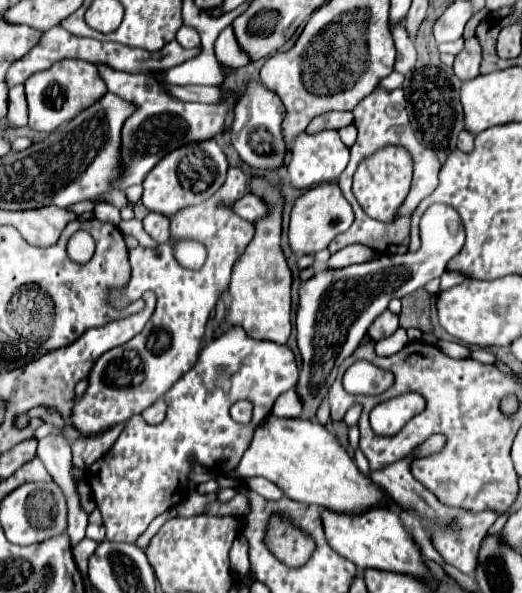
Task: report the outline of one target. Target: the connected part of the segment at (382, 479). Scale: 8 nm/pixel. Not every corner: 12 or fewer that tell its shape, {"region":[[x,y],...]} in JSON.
{"region":[[411,460],[373,470],[371,480],[417,512],[439,554],[475,574],[481,540],[497,514],[441,504]]}

